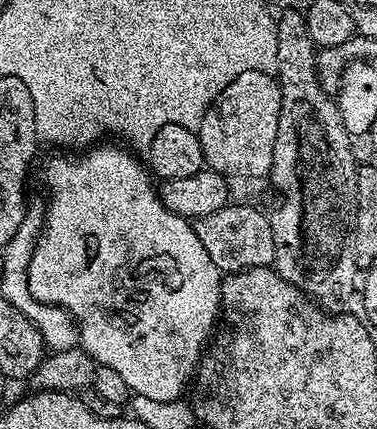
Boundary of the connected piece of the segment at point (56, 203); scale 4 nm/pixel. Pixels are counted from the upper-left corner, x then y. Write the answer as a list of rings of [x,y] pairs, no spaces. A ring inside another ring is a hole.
[[[94,145],[84,153],[57,153],[54,159],[45,163],[45,187],[49,190],[49,203],[45,207],[45,226],[33,246],[33,256],[29,262],[29,292],[39,303],[50,303],[52,307],[62,307],[73,316],[79,332],[79,343],[84,351],[100,366],[115,369],[115,373],[127,381],[130,392],[134,396],[142,395],[153,403],[173,403],[181,395],[185,386],[190,386],[196,376],[197,364],[210,342],[211,336],[219,322],[221,309],[221,280],[223,272],[211,261],[207,249],[195,237],[195,229],[190,220],[171,213],[163,205],[158,188],[147,170],[146,164],[141,163],[132,150],[120,151],[117,147]]]

